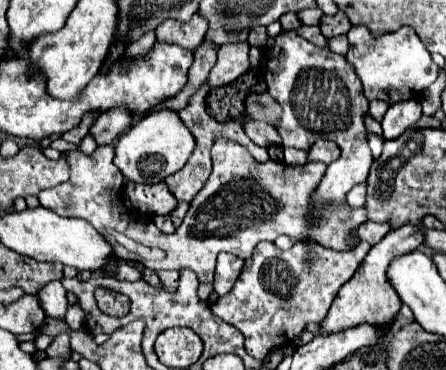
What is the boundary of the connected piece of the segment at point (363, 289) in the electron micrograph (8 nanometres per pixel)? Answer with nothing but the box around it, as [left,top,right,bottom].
[319,224,423,336]

